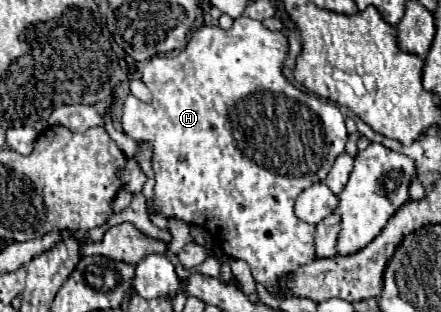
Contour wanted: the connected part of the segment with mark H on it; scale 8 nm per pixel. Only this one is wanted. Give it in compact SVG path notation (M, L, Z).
M244 16L236 18L230 30L222 30L218 26L202 26L192 34L192 38L188 40L188 46L180 54L154 56L152 60L146 62L142 70L142 82L148 86L152 94L152 102L144 104L138 98L128 96L124 102L124 114L122 114L124 134L128 134L136 142L146 142L148 146L152 146L152 170L154 170L156 186L154 186L154 200L148 202L148 208L158 208L166 218L178 218L178 220L184 220L188 224L208 230L214 242L222 248L222 252L228 254L230 258L240 258L248 262L254 280L264 284L270 292L274 292L274 284L278 276L286 276L294 272L298 266L308 264L316 258L314 256L314 226L296 218L294 200L304 188L312 186L314 182L322 182L326 178L336 156L344 152L344 144L348 140L344 116L336 104L316 94L298 90L282 76L282 62L286 58L286 52L288 52L286 36L282 32L270 32L268 28L262 26L262 22L252 20L252 18L244 18Z

